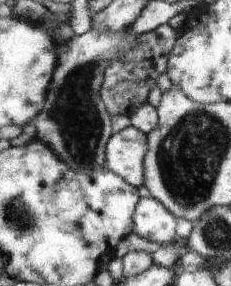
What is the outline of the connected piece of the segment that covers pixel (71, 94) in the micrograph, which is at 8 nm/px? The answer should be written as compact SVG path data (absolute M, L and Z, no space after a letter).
M90 28L80 36L73 36L67 41L60 41L56 48L56 68L46 91L43 109L32 119L36 127L35 138L50 147L54 154L62 159L72 170L76 169L88 174L95 168L106 165L106 143L113 135L111 132L111 116L100 98L100 87L104 78L104 71L110 61L127 46L134 44L136 38L125 38L124 31L116 34L104 34L98 29Z

